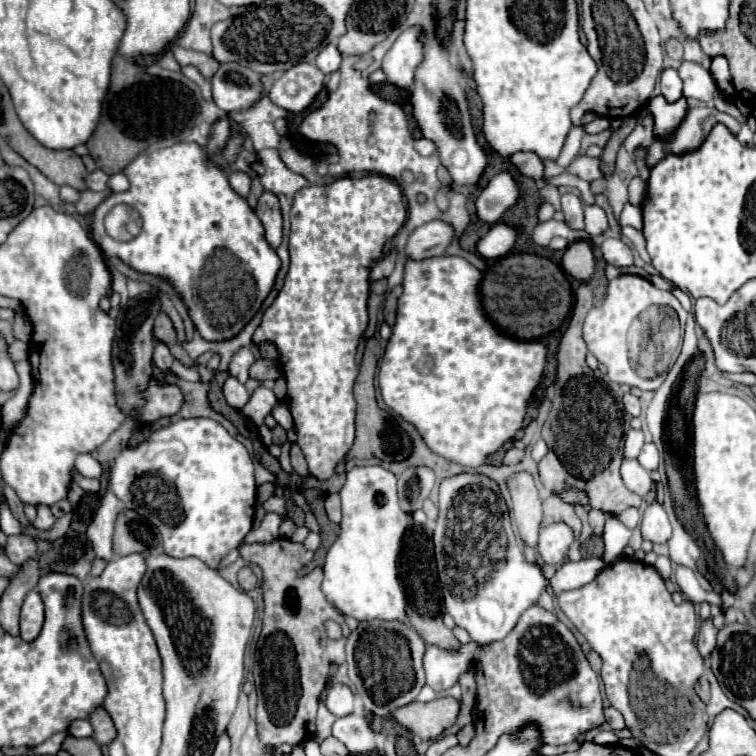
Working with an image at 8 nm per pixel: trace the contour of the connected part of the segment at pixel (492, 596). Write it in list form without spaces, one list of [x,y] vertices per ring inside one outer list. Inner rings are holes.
[[[459,474],[441,482],[439,488],[439,520],[433,534],[435,544],[435,560],[437,572],[443,586],[443,602],[447,612],[453,616],[455,624],[465,628],[469,636],[477,642],[495,642],[503,640],[513,626],[517,624],[519,616],[533,604],[537,604],[539,594],[549,584],[543,576],[541,568],[529,564],[525,560],[523,548],[517,542],[505,500],[499,492],[499,486],[489,480],[487,476],[479,474]]]

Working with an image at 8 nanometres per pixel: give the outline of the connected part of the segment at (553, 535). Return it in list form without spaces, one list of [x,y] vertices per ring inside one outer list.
[[[557,522],[539,532],[539,554],[545,564],[563,564],[569,544],[573,542],[573,532]]]

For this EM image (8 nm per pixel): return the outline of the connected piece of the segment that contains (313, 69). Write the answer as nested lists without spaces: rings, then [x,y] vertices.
[[[295,64],[273,84],[269,98],[289,112],[303,112],[323,88],[323,78],[317,66]]]

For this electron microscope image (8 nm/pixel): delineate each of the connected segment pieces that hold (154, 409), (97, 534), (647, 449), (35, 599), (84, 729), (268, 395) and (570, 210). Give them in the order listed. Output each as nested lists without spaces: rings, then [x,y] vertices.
[[[155,378],[145,388],[145,404],[141,406],[141,424],[157,422],[159,418],[175,416],[183,406],[183,392],[177,384],[159,384]]]
[[[111,490],[105,492],[101,506],[93,518],[93,522],[87,528],[87,536],[89,542],[93,544],[93,552],[97,558],[109,562],[113,560],[113,550],[111,550],[111,538],[113,538],[113,524],[115,524],[115,516],[119,512],[117,506],[117,498]]]
[[[645,444],[637,460],[639,460],[639,464],[641,464],[643,468],[647,468],[647,470],[657,470],[657,466],[659,466],[659,452],[657,452],[655,444]]]
[[[31,590],[21,608],[21,638],[31,642],[37,638],[43,626],[43,602],[37,590]]]
[[[75,720],[67,730],[71,736],[77,736],[77,738],[93,736],[93,724],[89,720]]]
[[[261,384],[261,386],[253,392],[251,400],[243,406],[241,412],[243,412],[247,418],[251,418],[257,426],[261,426],[261,424],[263,424],[263,418],[275,408],[275,404],[277,404],[277,398],[275,398],[273,390]]]
[[[563,194],[561,206],[565,214],[565,222],[573,230],[583,230],[583,204],[575,194]]]

